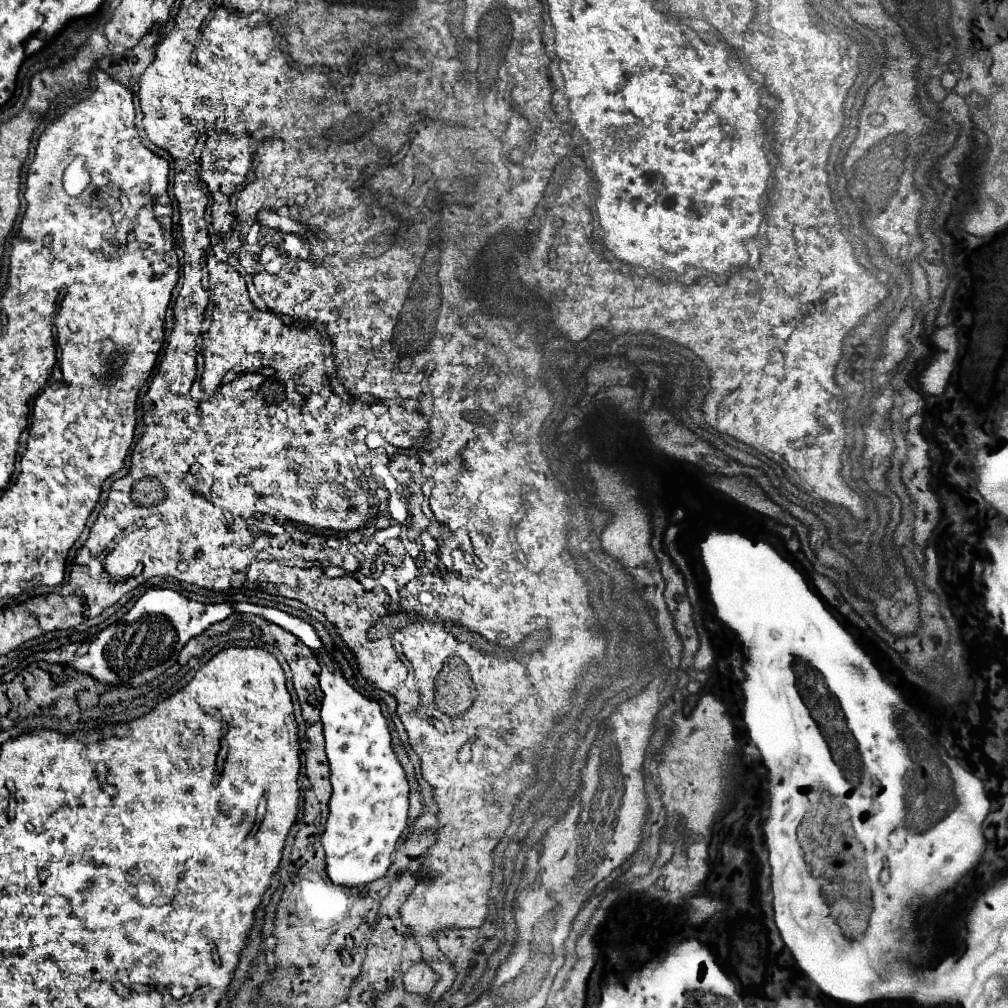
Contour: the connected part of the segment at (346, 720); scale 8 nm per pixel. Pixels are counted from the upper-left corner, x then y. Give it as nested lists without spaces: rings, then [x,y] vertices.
[[[334,664],[332,670],[320,676],[320,688],[324,692],[322,698],[322,724],[326,738],[326,754],[330,762],[330,782],[332,782],[332,798],[330,798],[330,814],[326,820],[326,828],[320,836],[322,848],[326,852],[326,874],[334,884],[344,886],[362,886],[382,878],[390,866],[392,852],[402,830],[408,824],[408,782],[404,768],[400,766],[392,746],[390,746],[390,730],[380,712],[380,704],[368,700],[360,692],[356,692],[340,668]]]

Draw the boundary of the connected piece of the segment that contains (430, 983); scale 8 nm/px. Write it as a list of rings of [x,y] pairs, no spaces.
[[[424,962],[412,966],[404,976],[406,990],[414,994],[428,994],[434,988],[434,982],[436,982],[436,974]]]

